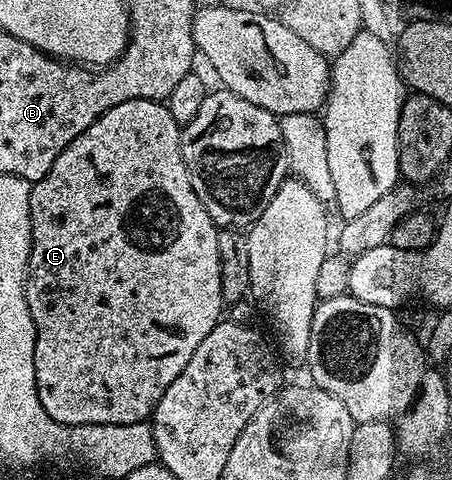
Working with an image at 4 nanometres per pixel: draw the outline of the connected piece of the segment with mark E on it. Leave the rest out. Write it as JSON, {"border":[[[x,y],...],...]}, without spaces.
{"border":[[[132,99],[128,103],[120,103],[120,107],[112,107],[112,111],[100,115],[100,119],[96,119],[96,123],[92,123],[92,127],[88,127],[88,131],[84,131],[76,139],[72,139],[72,143],[68,143],[68,147],[64,147],[64,151],[60,151],[56,163],[52,163],[52,171],[48,171],[48,175],[44,175],[44,179],[33,182],[30,191],[30,222],[32,223],[32,235],[30,236],[30,262],[26,268],[26,302],[36,331],[36,347],[34,348],[36,391],[40,395],[40,403],[44,407],[44,411],[48,411],[48,415],[52,415],[52,419],[56,423],[64,423],[65,425],[103,425],[104,423],[123,425],[124,423],[146,421],[153,414],[160,395],[164,395],[164,391],[168,391],[172,379],[176,379],[176,375],[180,375],[180,371],[184,371],[184,367],[188,367],[188,359],[192,359],[192,351],[196,351],[196,347],[200,347],[200,343],[204,343],[204,335],[208,335],[208,331],[212,331],[212,327],[216,327],[224,317],[224,313],[222,313],[224,302],[220,291],[219,226],[215,225],[214,220],[208,215],[208,211],[204,211],[204,203],[200,203],[196,191],[192,191],[192,179],[188,175],[188,167],[184,163],[184,155],[182,154],[182,131],[178,121],[172,119],[172,115],[166,110],[165,104],[161,101],[149,101],[148,99]]]}

